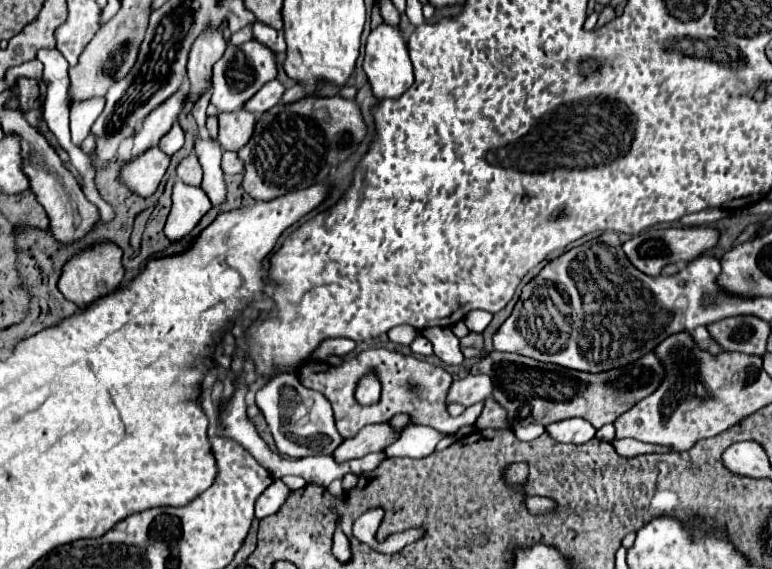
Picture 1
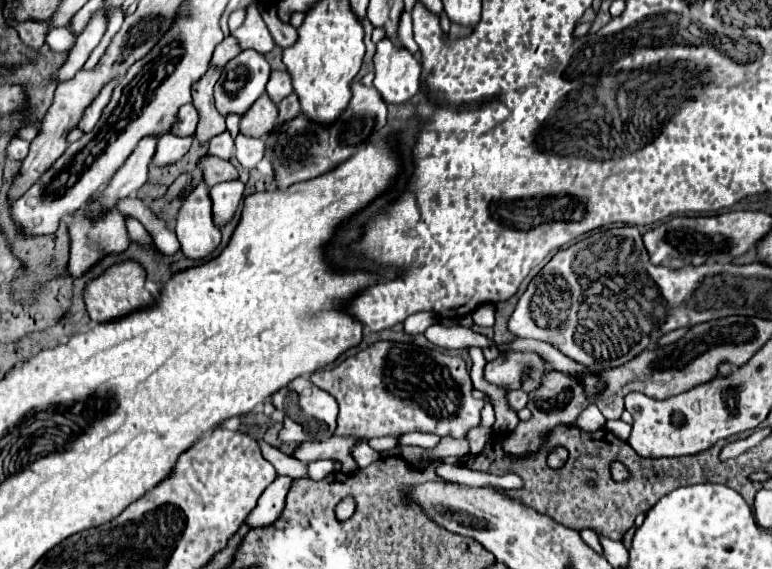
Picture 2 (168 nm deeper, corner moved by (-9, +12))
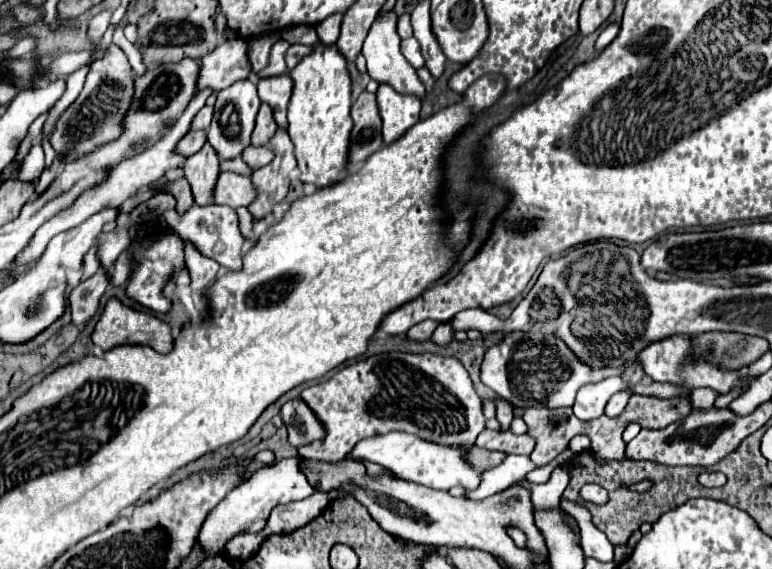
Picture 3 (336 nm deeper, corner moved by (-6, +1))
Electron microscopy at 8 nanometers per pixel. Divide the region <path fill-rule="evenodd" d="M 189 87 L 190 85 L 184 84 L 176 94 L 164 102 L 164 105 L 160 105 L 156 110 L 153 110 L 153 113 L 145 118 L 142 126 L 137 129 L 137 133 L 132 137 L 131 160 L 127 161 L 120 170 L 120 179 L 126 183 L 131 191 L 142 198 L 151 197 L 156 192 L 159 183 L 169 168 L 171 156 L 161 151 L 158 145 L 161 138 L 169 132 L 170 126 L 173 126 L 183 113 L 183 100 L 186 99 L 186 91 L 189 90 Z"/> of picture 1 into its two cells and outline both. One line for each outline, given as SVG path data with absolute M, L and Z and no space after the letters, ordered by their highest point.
M184 84L176 94L164 102L164 105L160 105L145 118L142 126L132 137L131 159L141 157L147 150L158 147L161 138L169 132L170 126L173 126L183 113L183 100L186 99L189 87L190 85Z
M159 147L147 150L141 157L127 161L120 170L120 179L138 196L152 196L169 168L171 156Z

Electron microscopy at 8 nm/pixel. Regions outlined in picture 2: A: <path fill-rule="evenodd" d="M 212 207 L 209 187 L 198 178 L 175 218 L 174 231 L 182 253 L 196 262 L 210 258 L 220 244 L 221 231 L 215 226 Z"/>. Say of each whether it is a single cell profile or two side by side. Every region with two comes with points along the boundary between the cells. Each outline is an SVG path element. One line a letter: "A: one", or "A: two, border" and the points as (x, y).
A: one

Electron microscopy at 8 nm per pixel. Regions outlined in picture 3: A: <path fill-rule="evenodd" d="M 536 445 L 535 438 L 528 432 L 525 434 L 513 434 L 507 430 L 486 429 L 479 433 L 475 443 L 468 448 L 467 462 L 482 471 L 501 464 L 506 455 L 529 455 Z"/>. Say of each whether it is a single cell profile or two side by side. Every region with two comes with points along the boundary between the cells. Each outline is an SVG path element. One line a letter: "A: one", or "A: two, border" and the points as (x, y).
A: two, border (473, 444), (490, 450), (499, 450), (506, 454)

